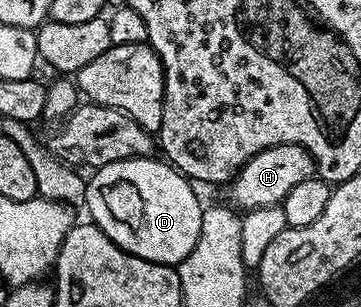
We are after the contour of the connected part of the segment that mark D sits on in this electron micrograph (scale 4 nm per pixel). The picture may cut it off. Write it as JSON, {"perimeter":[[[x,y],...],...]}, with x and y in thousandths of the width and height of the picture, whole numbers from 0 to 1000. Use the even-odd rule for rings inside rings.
{"perimeter":[[[435,511],[319,524],[307,537],[266,547],[244,573],[241,593],[233,671],[247,681],[244,710],[277,752],[296,759],[302,782],[330,798],[330,811],[374,837],[460,863],[496,863],[521,837],[529,811],[540,811],[557,756],[562,661],[546,651],[535,625],[537,599],[465,528]]]}

